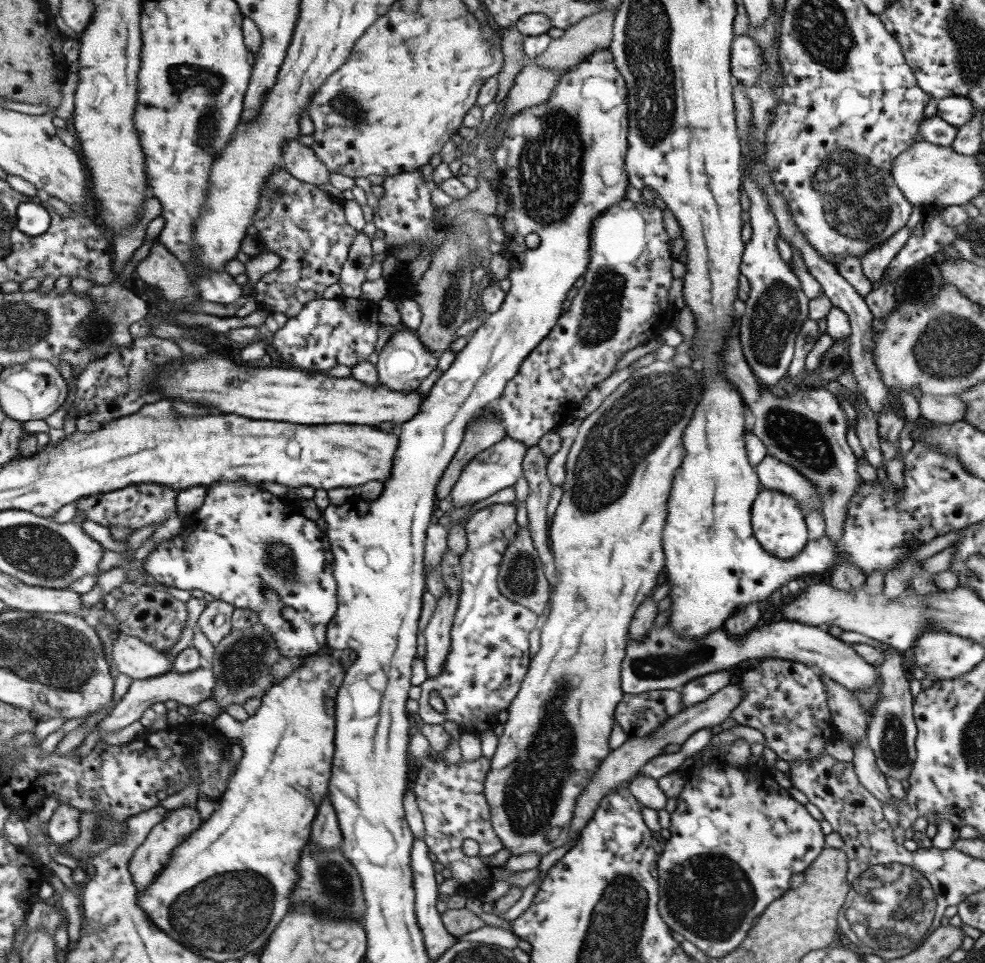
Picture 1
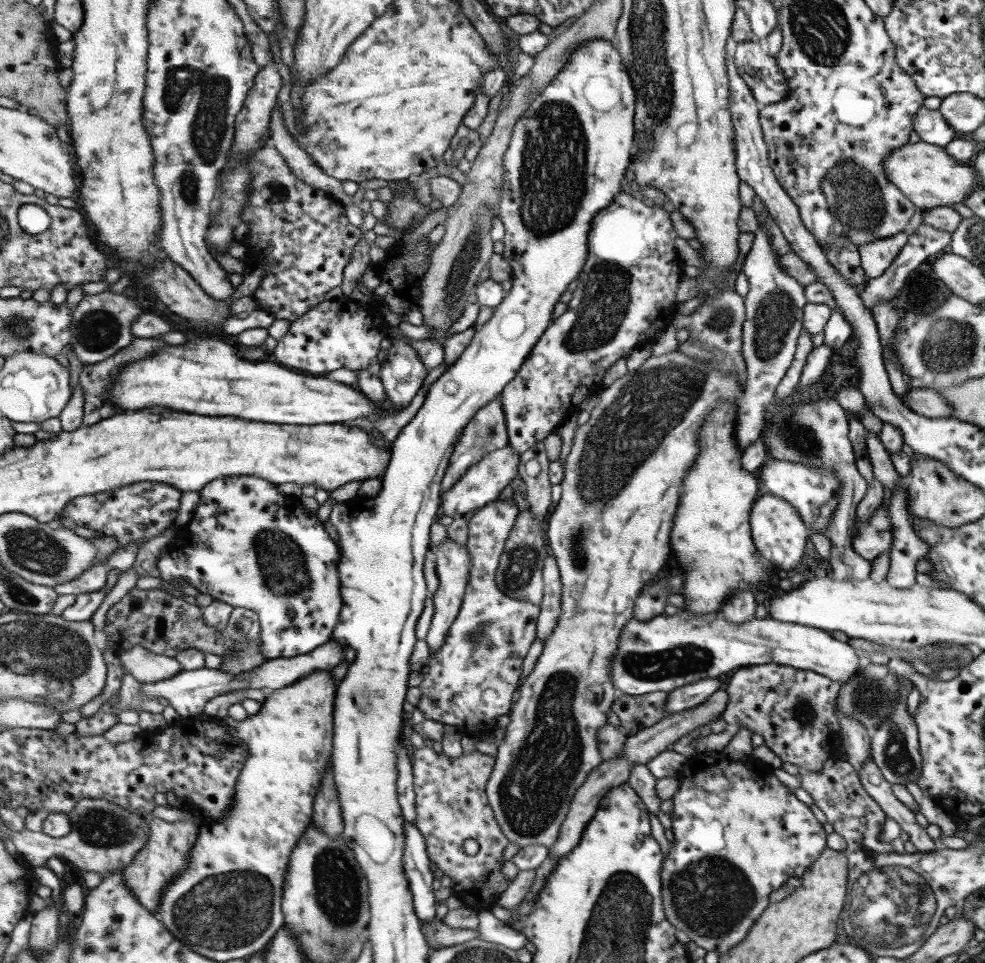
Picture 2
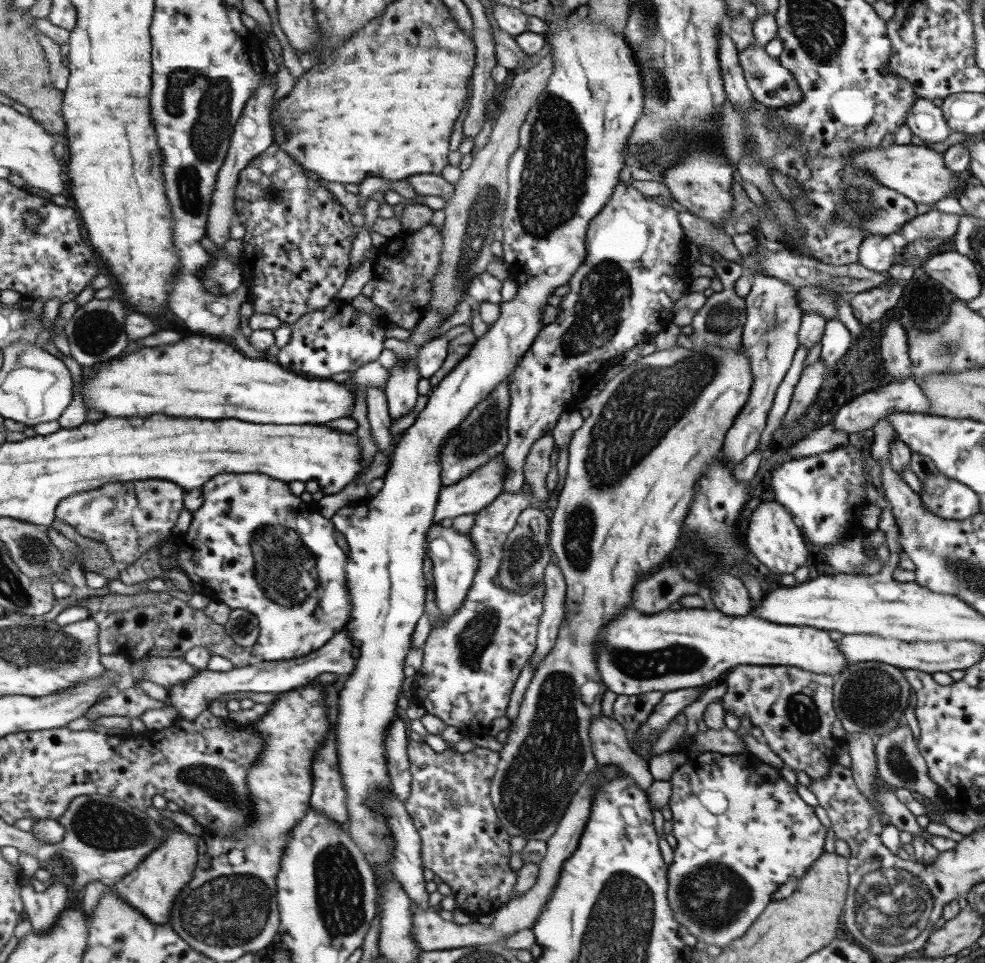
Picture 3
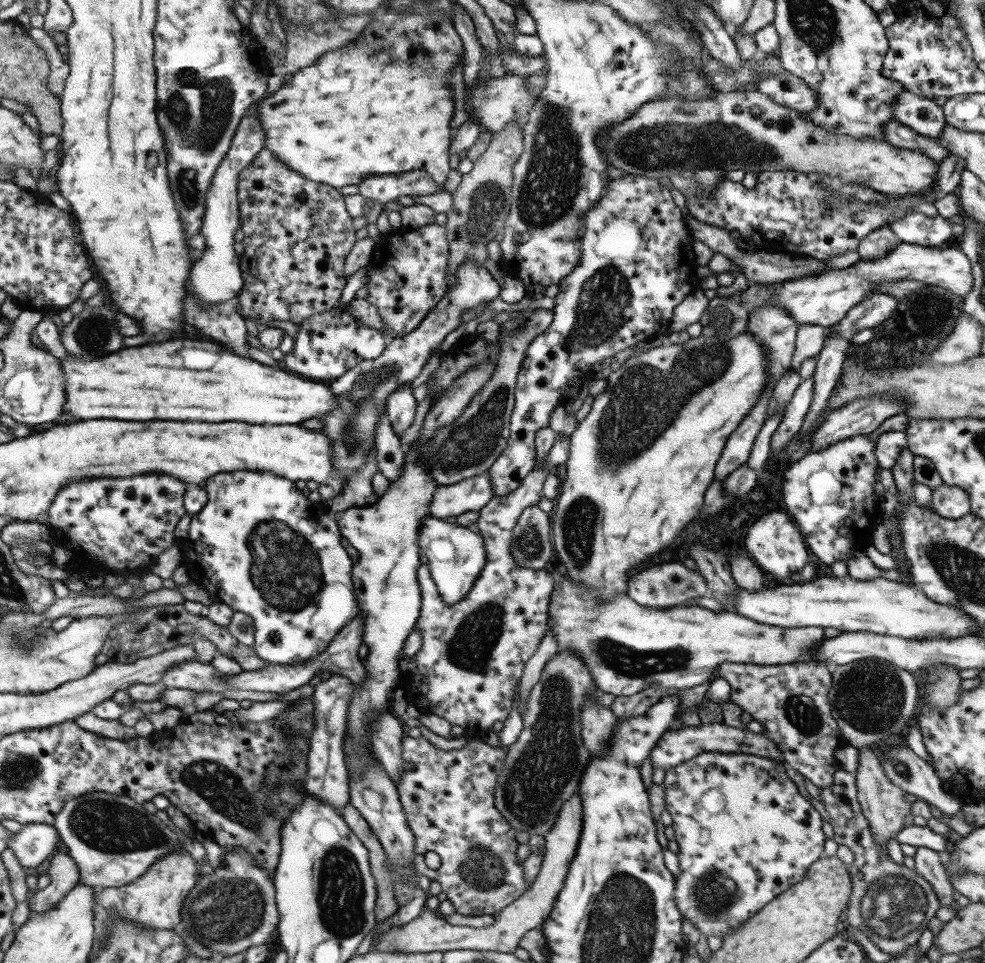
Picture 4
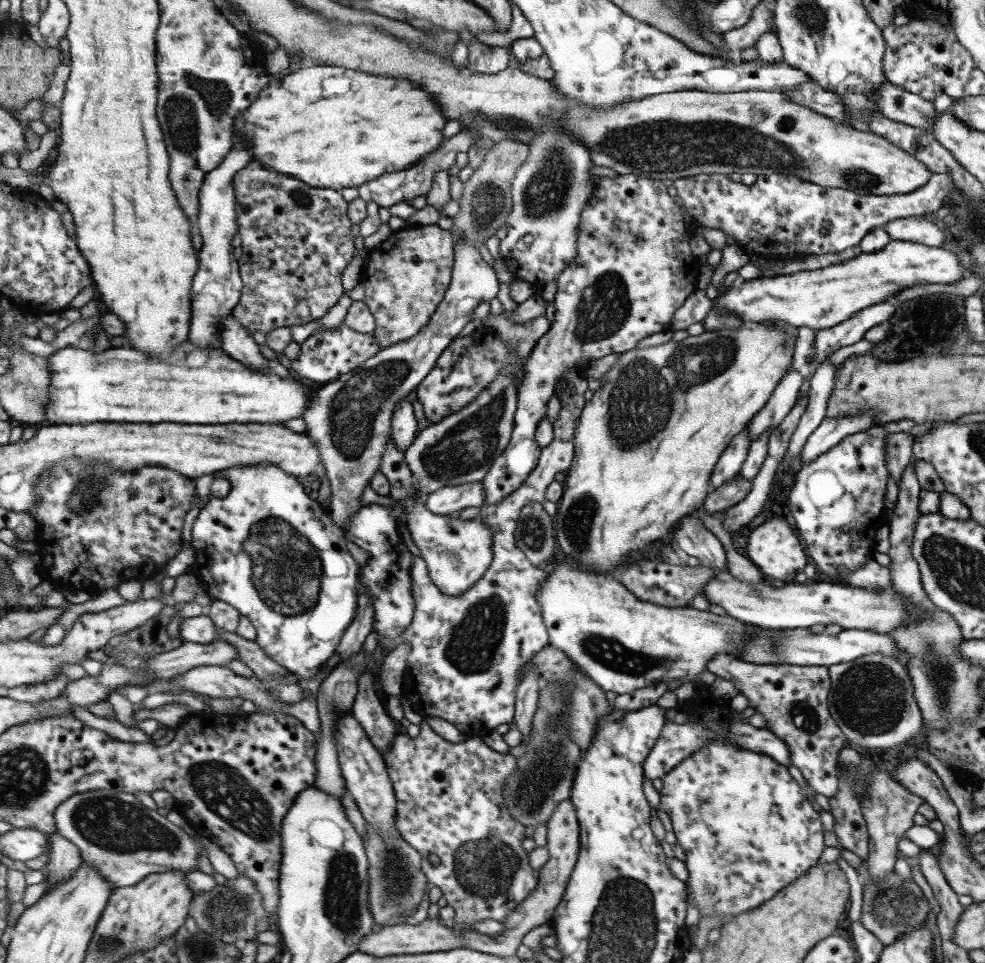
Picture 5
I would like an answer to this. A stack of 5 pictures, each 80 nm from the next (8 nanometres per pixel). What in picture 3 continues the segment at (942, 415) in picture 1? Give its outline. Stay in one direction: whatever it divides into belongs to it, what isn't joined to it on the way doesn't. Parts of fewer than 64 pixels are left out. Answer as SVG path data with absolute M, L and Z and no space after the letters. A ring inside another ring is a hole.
M911 377L905 379L901 383L888 383L881 387L876 387L868 390L865 393L855 396L847 403L842 405L838 411L833 415L832 421L834 429L846 432L861 432L872 428L872 426L881 419L885 418L887 413L891 411L903 411L903 412L926 412L930 404L926 399L926 396L922 393L918 384L914 383Z

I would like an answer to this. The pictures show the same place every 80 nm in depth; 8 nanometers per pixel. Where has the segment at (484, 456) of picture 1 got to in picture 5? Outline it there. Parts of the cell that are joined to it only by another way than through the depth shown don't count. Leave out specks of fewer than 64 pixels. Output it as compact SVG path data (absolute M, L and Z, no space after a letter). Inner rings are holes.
M481 481L461 483L432 492L426 497L427 509L431 512L449 517L453 512L465 508L477 508L484 504L484 492Z

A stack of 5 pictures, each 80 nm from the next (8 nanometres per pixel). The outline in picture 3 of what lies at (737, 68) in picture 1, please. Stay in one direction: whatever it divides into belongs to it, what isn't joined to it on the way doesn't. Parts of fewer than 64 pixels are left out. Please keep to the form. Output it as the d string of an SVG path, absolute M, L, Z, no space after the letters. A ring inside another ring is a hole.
M751 45L737 53L747 88L756 102L776 109L800 101L794 76L776 58L769 57L764 47Z

